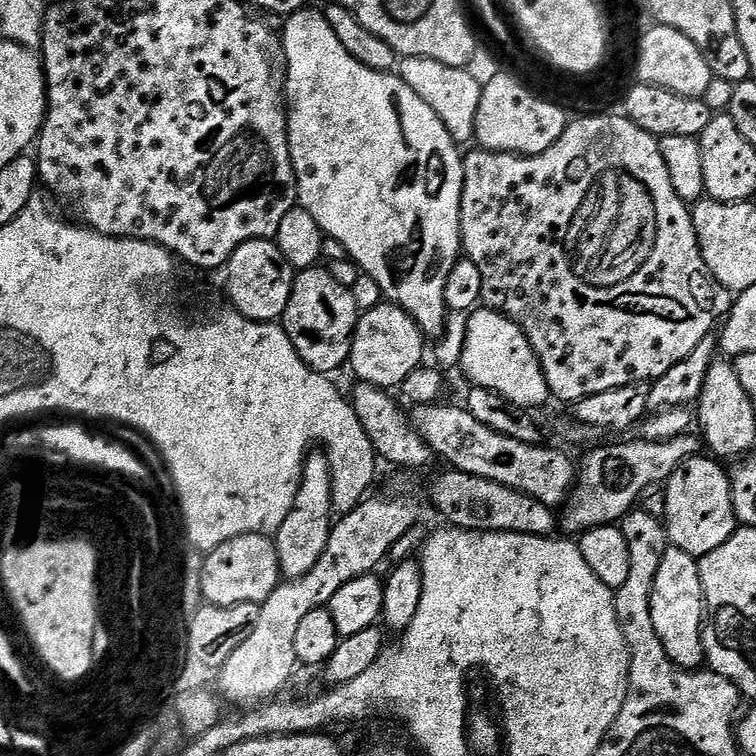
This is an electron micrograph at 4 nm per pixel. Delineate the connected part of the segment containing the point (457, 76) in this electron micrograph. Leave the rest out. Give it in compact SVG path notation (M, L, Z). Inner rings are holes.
M405 56L399 61L398 75L400 79L438 114L440 121L446 126L446 130L456 141L457 145L472 144L476 134L476 119L480 113L481 81L476 81L471 76L468 68L455 68L446 66L442 62L434 62L430 58L421 56Z

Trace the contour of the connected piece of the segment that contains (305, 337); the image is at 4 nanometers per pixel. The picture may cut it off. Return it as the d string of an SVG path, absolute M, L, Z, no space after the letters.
M317 266L296 272L282 326L308 368L333 374L351 361L352 336L356 333L356 324L361 315L360 307L354 302L352 289L342 286L342 282L332 277L327 267Z

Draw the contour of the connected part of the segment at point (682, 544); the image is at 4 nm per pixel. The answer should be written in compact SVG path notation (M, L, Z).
M697 454L676 467L674 474L666 482L664 492L664 512L662 523L668 533L668 543L673 548L685 551L695 558L710 554L722 546L736 533L738 521L736 511L732 509L732 482L729 473L724 472L725 465L719 459L708 454Z

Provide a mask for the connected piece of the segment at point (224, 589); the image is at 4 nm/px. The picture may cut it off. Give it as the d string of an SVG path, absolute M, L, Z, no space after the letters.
M244 534L230 538L230 542L222 542L222 546L207 553L203 559L201 594L207 603L214 606L261 605L282 582L276 542L268 534Z

